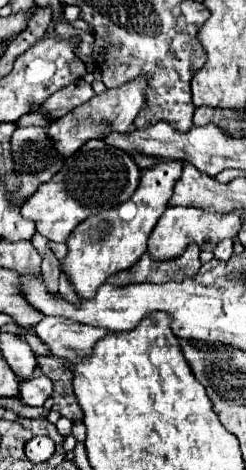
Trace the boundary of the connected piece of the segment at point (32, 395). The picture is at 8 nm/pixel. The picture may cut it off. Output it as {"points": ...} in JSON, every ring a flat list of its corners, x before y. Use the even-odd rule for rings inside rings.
{"points":[[46,375,28,379,20,385,20,403,28,405,28,407,42,407,44,401,50,397,52,393,52,381]]}

